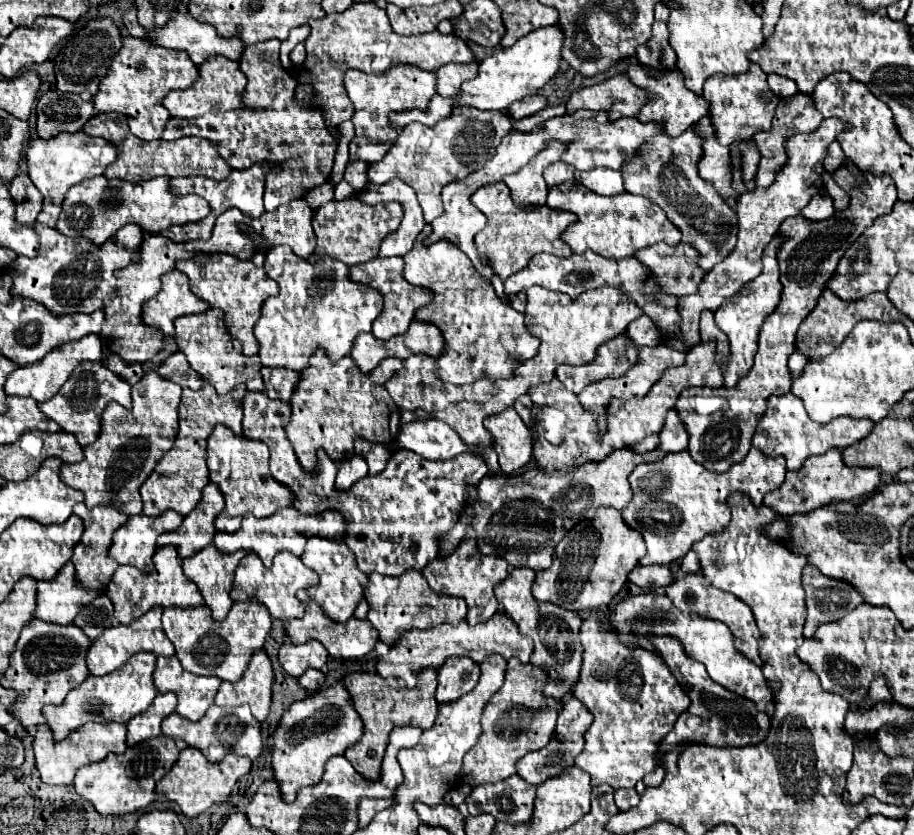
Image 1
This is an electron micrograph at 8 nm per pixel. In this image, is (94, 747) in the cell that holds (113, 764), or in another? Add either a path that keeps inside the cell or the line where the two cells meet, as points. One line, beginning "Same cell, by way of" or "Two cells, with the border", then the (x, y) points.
Two cells, with the border (72, 784), (78, 769), (92, 763), (104, 761), (109, 754), (125, 753), (127, 748)

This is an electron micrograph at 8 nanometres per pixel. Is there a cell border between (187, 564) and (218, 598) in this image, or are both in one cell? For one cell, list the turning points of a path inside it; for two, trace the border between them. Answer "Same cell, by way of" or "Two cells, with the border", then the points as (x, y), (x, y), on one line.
Same cell, by way of (203, 580)

